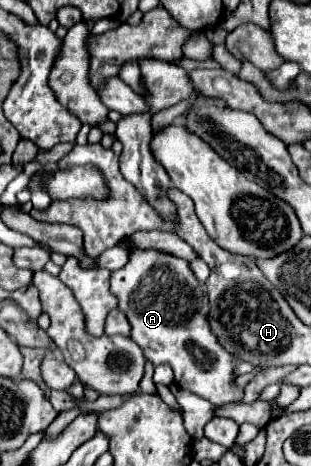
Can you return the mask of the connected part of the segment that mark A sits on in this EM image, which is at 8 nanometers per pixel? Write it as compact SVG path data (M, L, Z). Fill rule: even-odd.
M133 248L127 264L111 272L109 288L131 324L131 340L155 366L171 364L179 388L219 406L241 400L243 388L235 384L237 376L233 368L237 358L211 334L209 318L203 312L205 292L199 288L187 260L161 250Z

